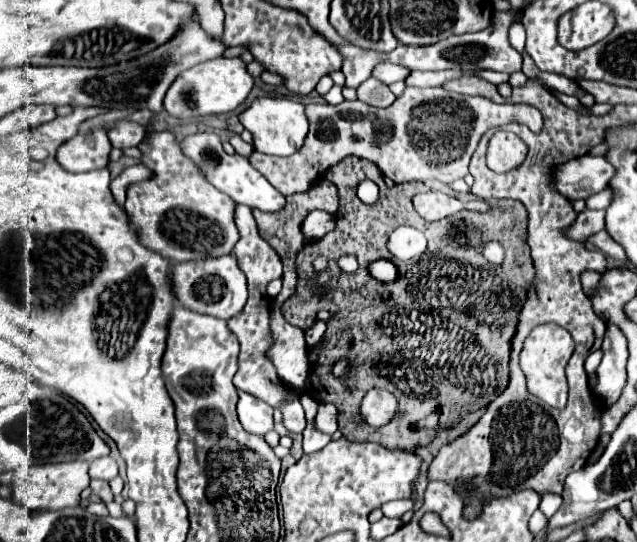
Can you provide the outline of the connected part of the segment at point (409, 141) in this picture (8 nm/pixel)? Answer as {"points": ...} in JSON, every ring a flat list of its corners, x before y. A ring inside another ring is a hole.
{"points":[[407,86,405,92,387,108,375,108,375,106,359,102,359,100,345,100,337,106,327,104,327,102,317,102,317,104,307,104,305,114,309,120,309,134,305,138,305,144,295,154,281,158,281,156,269,156,269,154,261,154,261,152,253,150,253,154,249,158,251,166,255,170,259,170,285,196,289,196,293,192,303,192,317,178,321,178,329,170,329,166,337,164,341,158,351,156,351,154,367,158,373,164,377,164,379,170,383,172,383,176,391,178,395,184,399,184,399,182,427,182,427,180,439,180,439,182,451,184,457,178,465,178,469,174,471,154,475,152,479,138,489,128,503,126,507,122,521,122,521,124,527,124,533,132,541,130,541,114,537,112,537,108,495,104,487,98,455,94,455,92,449,92,441,86,437,86,437,88],[437,136,443,136,447,140,447,144,435,142]]}

